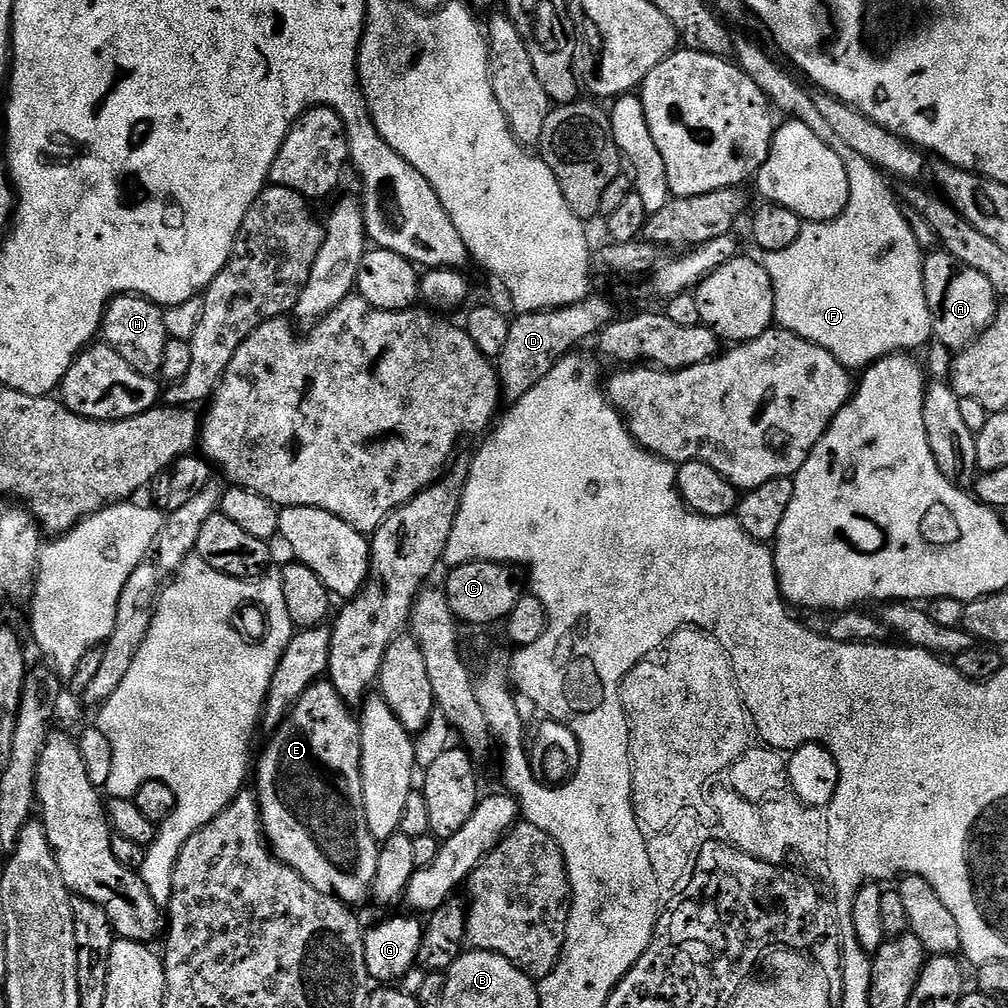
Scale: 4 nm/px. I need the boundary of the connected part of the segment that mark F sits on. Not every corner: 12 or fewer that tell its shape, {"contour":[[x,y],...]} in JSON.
{"contour":[[885,173],[765,252],[775,323],[846,369],[933,339]]}

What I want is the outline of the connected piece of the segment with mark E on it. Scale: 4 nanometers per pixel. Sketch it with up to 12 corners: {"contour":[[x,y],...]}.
{"contour":[[327,679],[254,768],[264,839],[357,906],[381,845],[360,722]]}

